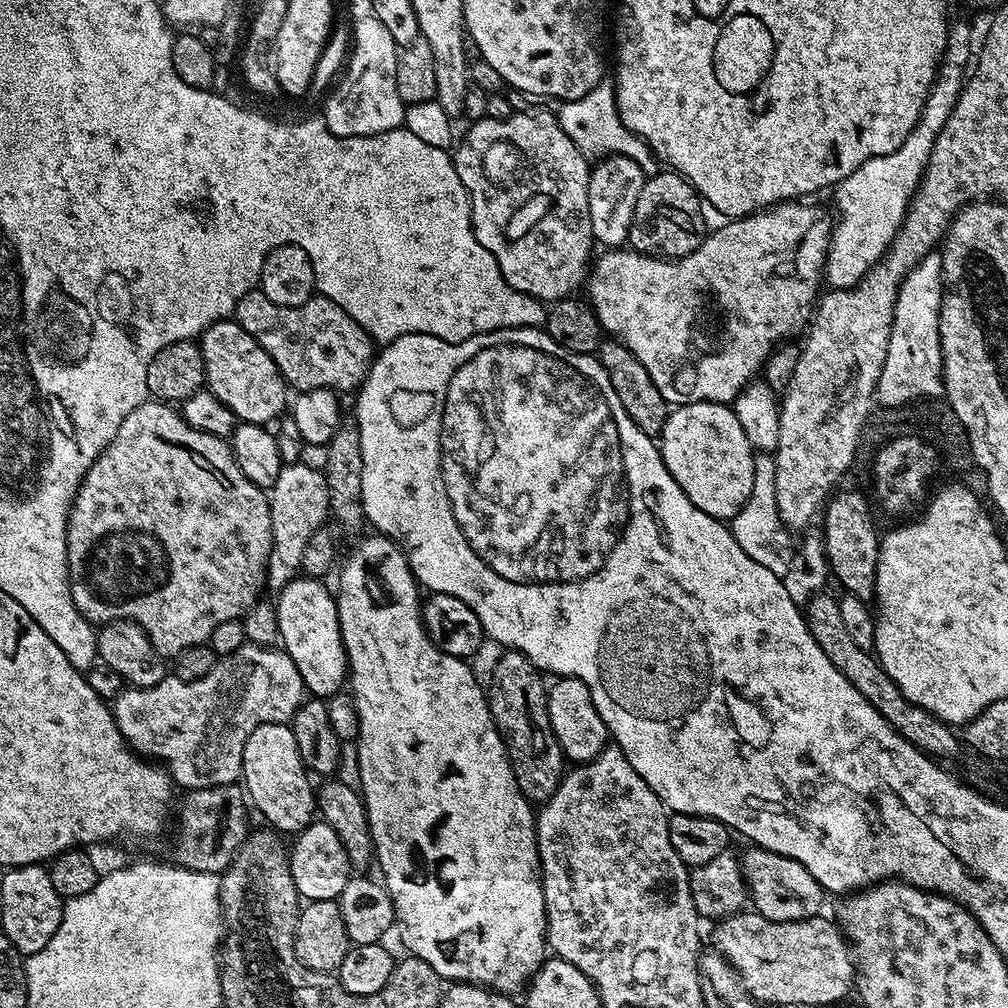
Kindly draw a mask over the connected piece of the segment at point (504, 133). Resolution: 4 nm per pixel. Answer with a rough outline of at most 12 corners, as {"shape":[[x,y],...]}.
{"shape":[[555,111],[467,126],[476,240],[541,302],[594,256],[589,160]]}

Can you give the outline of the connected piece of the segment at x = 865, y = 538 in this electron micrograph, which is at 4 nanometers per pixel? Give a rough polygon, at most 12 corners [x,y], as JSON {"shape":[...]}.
{"shape":[[840,492],[822,512],[831,575],[876,595],[881,537],[873,505]]}

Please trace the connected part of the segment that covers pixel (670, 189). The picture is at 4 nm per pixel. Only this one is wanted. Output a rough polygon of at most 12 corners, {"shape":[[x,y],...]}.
{"shape":[[680,173],[647,177],[627,247],[679,260],[704,241],[705,205]]}

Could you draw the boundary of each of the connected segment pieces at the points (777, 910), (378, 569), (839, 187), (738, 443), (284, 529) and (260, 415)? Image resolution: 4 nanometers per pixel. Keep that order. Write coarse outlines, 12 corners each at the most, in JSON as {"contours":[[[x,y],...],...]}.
{"contours":[[[750,846],[741,868],[771,921],[819,915],[826,893],[801,863]],[[403,548],[335,593],[359,791],[407,951],[515,997],[533,805]],[[955,21],[906,142],[835,185],[826,280],[853,288],[899,225],[964,89],[971,26]],[[729,405],[673,407],[658,447],[686,498],[730,522],[756,452]],[[286,464],[267,493],[275,559],[299,569],[325,527],[323,471]],[[235,319],[198,343],[207,391],[268,426],[290,400],[274,358]]]}

